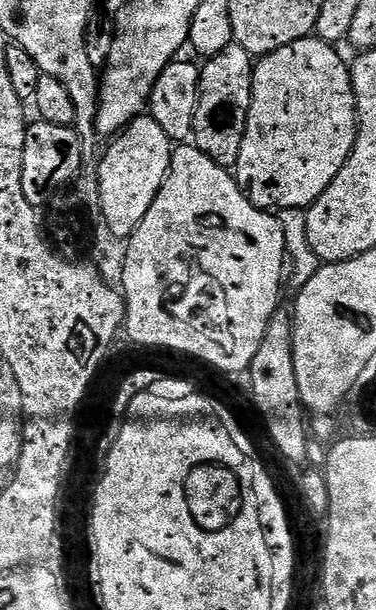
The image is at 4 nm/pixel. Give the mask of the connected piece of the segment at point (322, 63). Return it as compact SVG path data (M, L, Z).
M318 36L302 38L293 44L285 44L285 48L277 48L277 52L262 55L255 62L255 75L253 76L253 92L251 93L251 107L249 108L249 120L247 121L247 131L241 144L239 158L233 167L234 177L240 186L243 187L248 198L254 206L268 212L282 212L287 209L309 208L333 184L337 172L349 160L349 156L355 147L355 137L359 134L359 109L355 106L355 89L351 83L351 71L348 63L343 63L343 58L338 54L336 47L330 42L322 42Z

